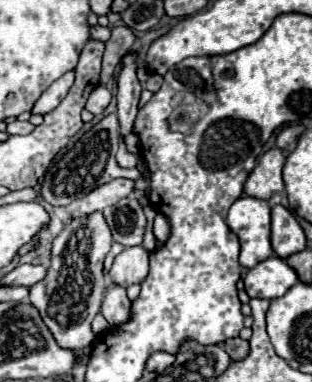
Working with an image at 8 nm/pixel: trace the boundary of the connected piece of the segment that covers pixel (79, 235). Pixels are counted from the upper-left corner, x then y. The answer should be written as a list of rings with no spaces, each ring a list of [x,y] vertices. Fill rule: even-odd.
[[[103,213],[73,219],[55,239],[51,249],[51,267],[43,281],[31,287],[31,303],[39,309],[45,325],[53,333],[55,341],[63,349],[85,349],[95,341],[91,321],[97,315],[103,293],[103,259],[111,249],[111,231]]]

